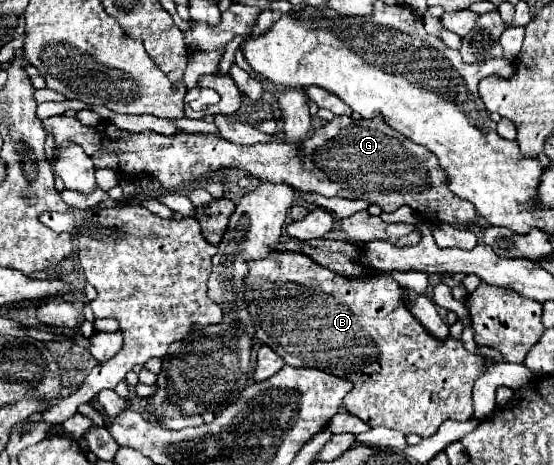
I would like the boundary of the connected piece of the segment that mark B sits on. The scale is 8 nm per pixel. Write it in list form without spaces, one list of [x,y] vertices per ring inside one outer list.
[[[273,252],[269,258],[249,262],[243,290],[257,340],[279,354],[285,364],[321,368],[349,380],[353,390],[343,398],[343,406],[365,424],[429,438],[447,418],[465,422],[473,416],[471,390],[473,382],[485,372],[485,364],[481,356],[469,354],[461,340],[437,342],[431,338],[399,302],[399,294],[401,288],[391,274],[369,272],[361,278],[349,278],[319,266],[299,252]]]

